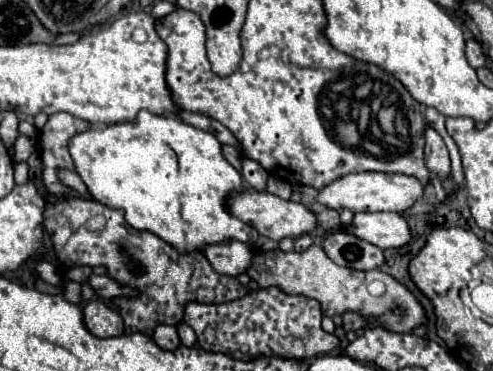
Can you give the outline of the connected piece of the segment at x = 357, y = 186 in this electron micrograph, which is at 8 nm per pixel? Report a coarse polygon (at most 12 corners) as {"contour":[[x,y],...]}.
{"contour":[[347,173],[315,201],[341,211],[405,211],[423,193],[419,179]]}

